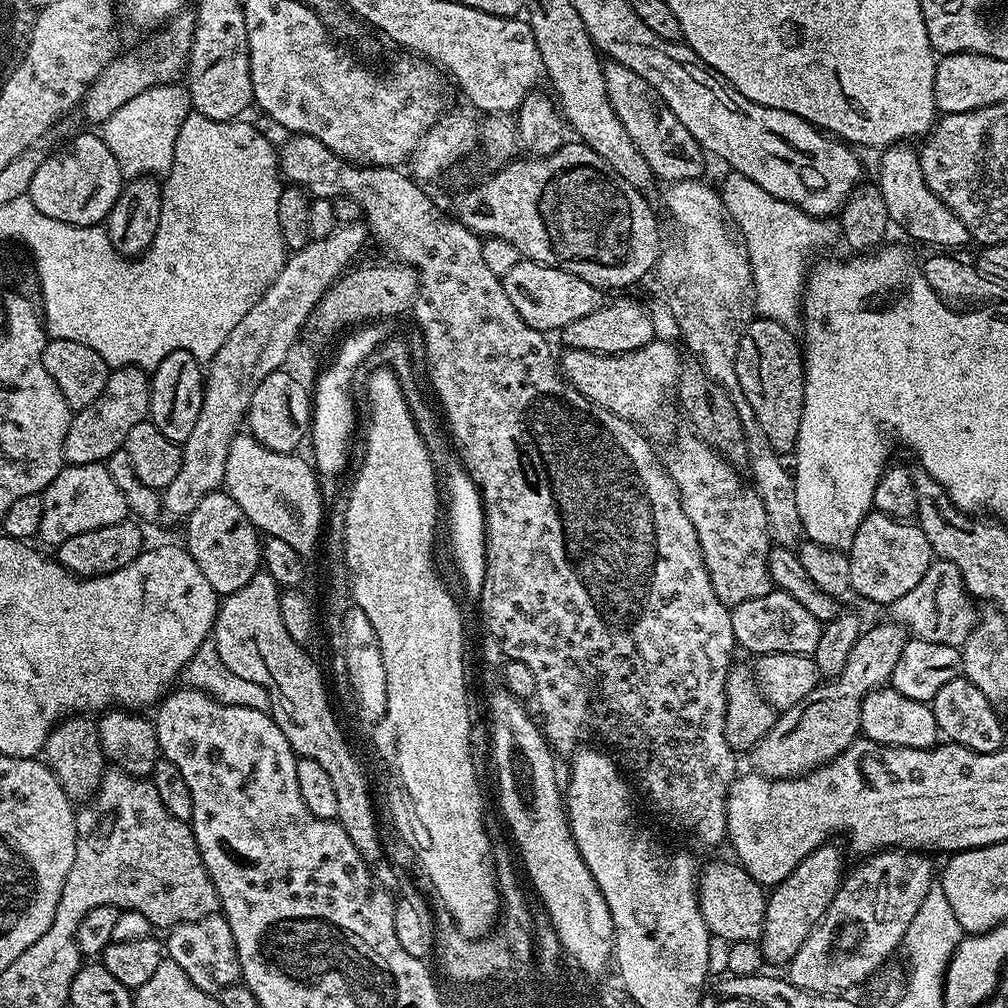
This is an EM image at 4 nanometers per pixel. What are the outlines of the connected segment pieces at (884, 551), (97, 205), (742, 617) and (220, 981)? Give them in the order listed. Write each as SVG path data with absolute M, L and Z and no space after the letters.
M875 510L858 526L846 555L850 562L851 591L884 606L891 606L902 594L910 594L922 582L922 574L926 574L934 559L930 542L919 523L895 520Z
M84 132L76 136L61 152L45 155L42 166L34 174L28 187L28 196L46 214L46 218L54 218L58 222L66 222L74 226L100 226L105 223L118 198L120 189L124 187L126 178L120 172L114 154L110 154L110 146L106 146L103 135Z
M773 590L760 598L750 598L731 609L731 613L736 643L741 649L745 648L748 652L756 652L755 654L760 656L769 656L771 652L789 652L790 654L807 656L815 653L818 646L818 638L822 627L821 621L816 620L814 614L810 614L810 610L806 610L806 606L802 606L802 602L798 602L785 592Z
M223 914L207 916L194 922L181 922L167 929L167 959L178 962L186 970L186 978L204 993L217 995L222 988L240 980L240 963L236 961L234 938Z

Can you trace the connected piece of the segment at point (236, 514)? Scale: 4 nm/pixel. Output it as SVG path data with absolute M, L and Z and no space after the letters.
M217 490L206 494L206 498L202 498L202 502L198 502L198 506L194 506L186 518L187 524L183 543L198 570L202 570L206 582L210 582L221 597L234 594L234 590L242 590L242 586L246 586L246 582L261 571L261 533L256 531L250 518L242 514L242 506L238 506L227 491Z

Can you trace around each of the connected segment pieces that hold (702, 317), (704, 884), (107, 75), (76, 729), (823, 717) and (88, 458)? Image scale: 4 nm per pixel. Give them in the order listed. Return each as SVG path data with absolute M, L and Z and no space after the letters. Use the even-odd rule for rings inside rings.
M703 179L673 180L664 192L664 208L670 219L676 223L676 241L672 245L661 247L660 259L656 262L654 276L660 279L664 292L668 295L668 308L676 319L676 328L680 336L692 352L691 355L703 364L704 369L730 394L730 402L734 402L734 410L738 410L738 419L742 421L742 430L746 438L748 451L747 467L752 468L750 483L755 488L762 506L766 510L766 522L771 539L781 548L795 549L804 536L802 517L798 515L798 498L796 497L795 475L783 464L781 453L770 446L762 426L758 426L758 417L750 402L746 402L746 394L742 394L742 386L738 382L736 369L736 347L754 319L754 286L750 258L746 250L746 242L734 222L734 218L726 210L723 195L716 192Z
M716 860L705 868L703 865L696 885L696 897L702 910L702 918L713 936L729 942L759 941L768 905L765 885L755 880L740 863L731 863Z
M185 10L176 13L152 36L141 48L133 50L129 56L117 55L112 63L107 64L102 74L88 88L88 93L82 101L82 113L92 126L103 126L130 98L142 94L142 90L150 90L159 84L175 84L185 75L188 67L188 51L192 48L192 39L196 29L195 11ZM161 31L161 32L160 32Z
M69 714L52 728L44 743L43 759L73 802L84 802L95 796L106 771L104 751L96 726L97 721L87 715Z
M887 622L865 627L856 637L854 646L848 651L846 666L831 682L821 683L802 702L783 709L777 715L774 726L756 743L750 753L751 767L762 776L787 778L803 776L842 754L861 735L860 719L862 702L866 694L887 685L892 679L894 666L902 658L906 643L906 629L903 624Z
M118 368L109 371L108 381L98 398L88 408L79 409L73 415L66 430L64 463L99 464L123 449L126 438L138 422L149 419L148 403L152 386L150 376L142 368Z

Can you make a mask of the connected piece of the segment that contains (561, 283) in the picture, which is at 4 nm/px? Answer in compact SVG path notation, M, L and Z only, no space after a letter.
M523 258L502 278L506 298L510 298L510 306L532 328L545 334L555 333L565 328L570 322L584 318L602 303L601 289L590 282L570 274L566 270L551 268L545 264L536 264L533 260Z

